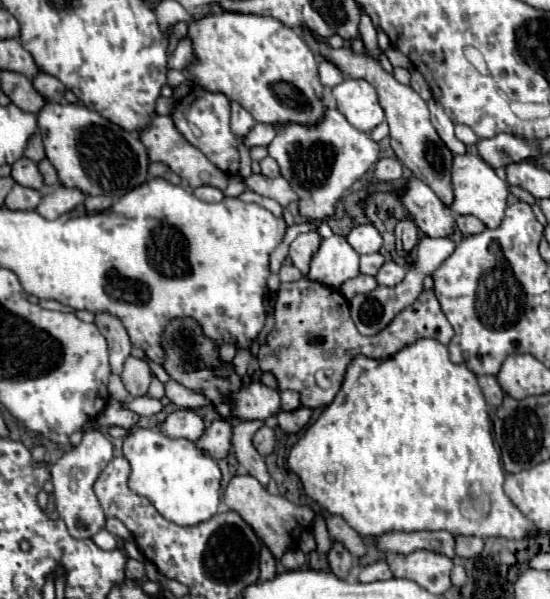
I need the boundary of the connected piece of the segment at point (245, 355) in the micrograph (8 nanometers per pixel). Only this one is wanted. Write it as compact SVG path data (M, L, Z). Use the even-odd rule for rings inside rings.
M238 351L236 353L236 357L234 357L234 369L236 369L238 377L242 377L246 373L246 369L250 367L250 361L252 361L250 351Z

